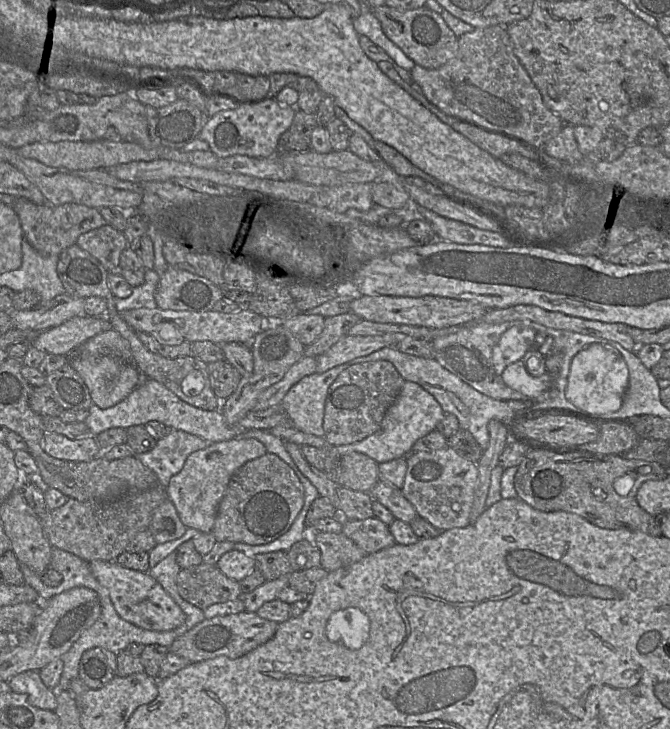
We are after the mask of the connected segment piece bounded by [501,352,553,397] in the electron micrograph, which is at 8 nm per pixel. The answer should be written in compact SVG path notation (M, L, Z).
M527 352L522 360L506 367L501 377L504 383L511 389L527 397L538 397L551 387L553 371L549 368L541 376L530 375L525 367L525 361L531 353Z

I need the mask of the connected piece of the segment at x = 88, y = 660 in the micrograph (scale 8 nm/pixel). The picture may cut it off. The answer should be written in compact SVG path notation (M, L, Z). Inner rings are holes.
M94 647L82 655L79 678L90 688L100 689L117 676L117 654L102 648Z

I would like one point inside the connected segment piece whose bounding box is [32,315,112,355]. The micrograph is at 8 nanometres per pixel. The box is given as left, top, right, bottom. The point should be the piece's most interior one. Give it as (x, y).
(62, 339)

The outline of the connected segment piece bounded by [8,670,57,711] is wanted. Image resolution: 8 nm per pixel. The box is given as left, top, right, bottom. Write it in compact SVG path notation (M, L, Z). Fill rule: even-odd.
M40 671L20 673L12 677L8 684L11 691L25 695L31 705L44 710L56 710L57 696L43 683Z

